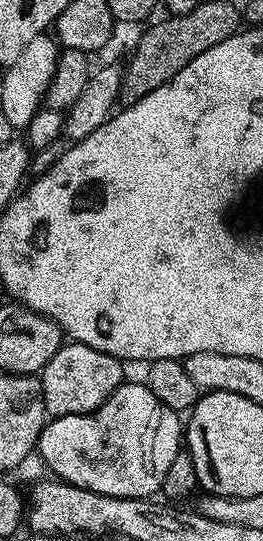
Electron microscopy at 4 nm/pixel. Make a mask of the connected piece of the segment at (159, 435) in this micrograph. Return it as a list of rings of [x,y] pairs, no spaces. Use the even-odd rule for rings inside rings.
[[[122,382],[111,398],[93,412],[55,416],[46,423],[37,440],[36,451],[39,456],[41,452],[56,479],[124,500],[153,498],[160,493],[163,478],[167,478],[167,469],[171,467],[171,462],[175,462],[175,454],[183,451],[183,420],[178,412],[171,410],[171,406],[163,406],[163,402],[151,394],[145,383],[129,383]]]

